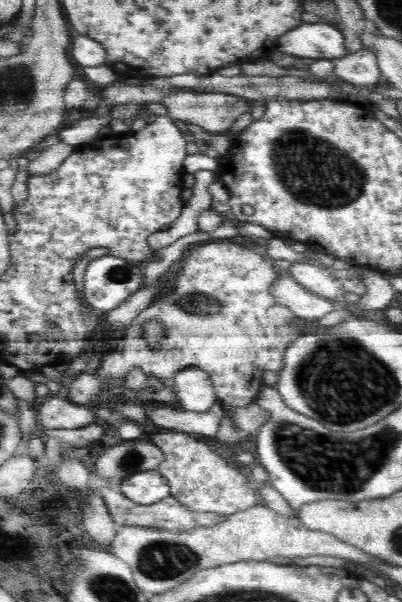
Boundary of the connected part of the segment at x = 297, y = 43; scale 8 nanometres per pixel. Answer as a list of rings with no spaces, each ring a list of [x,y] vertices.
[[[304,23],[278,39],[276,49],[294,57],[332,61],[347,55],[340,28],[327,23]]]

